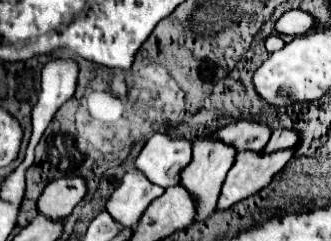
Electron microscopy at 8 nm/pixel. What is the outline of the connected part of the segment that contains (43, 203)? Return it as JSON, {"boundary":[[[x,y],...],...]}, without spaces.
{"boundary":[[[83,176],[57,178],[47,184],[37,202],[37,208],[41,214],[57,220],[69,216],[73,208],[85,198],[85,194],[87,194],[87,182]]]}

